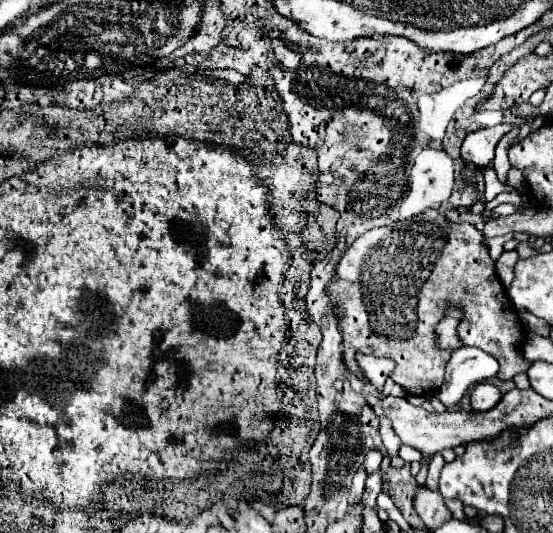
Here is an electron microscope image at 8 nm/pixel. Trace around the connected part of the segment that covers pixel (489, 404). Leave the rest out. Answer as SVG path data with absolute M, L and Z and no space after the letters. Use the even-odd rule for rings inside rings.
M477 384L471 392L471 406L475 412L487 412L499 404L503 394L493 384Z

